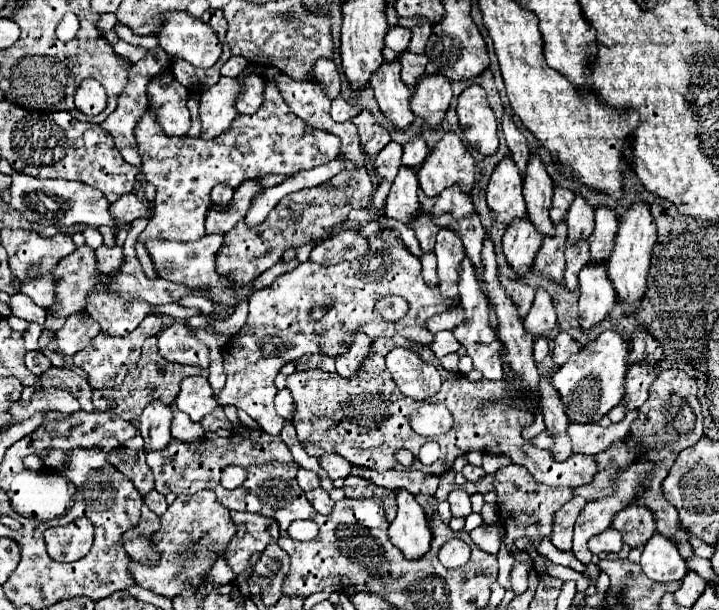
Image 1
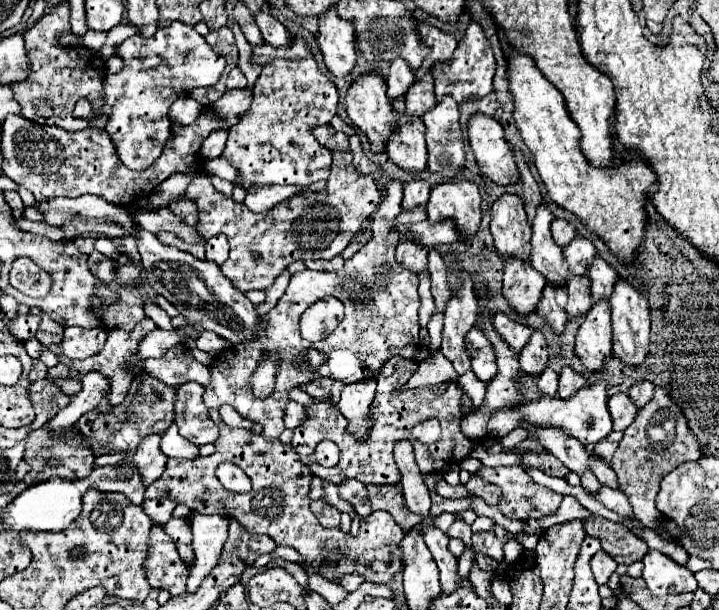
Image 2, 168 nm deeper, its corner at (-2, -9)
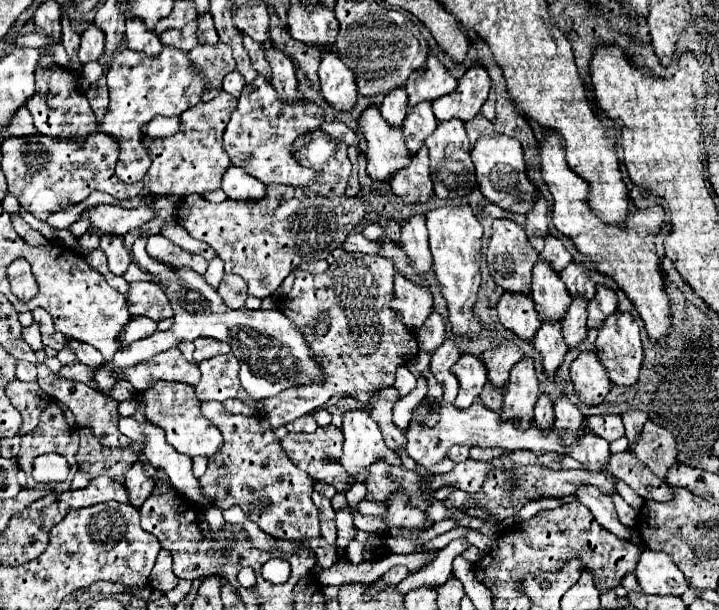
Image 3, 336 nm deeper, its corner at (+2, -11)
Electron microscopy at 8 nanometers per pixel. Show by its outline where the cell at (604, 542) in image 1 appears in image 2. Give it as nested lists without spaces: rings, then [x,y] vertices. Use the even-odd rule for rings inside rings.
[[[597,551],[595,557],[591,559],[591,569],[593,569],[593,575],[595,575],[595,581],[597,585],[605,585],[611,577],[611,573],[617,569],[617,563],[603,551]]]

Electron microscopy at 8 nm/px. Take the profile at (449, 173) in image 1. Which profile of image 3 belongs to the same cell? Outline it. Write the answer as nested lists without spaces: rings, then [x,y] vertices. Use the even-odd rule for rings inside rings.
[[[469,203],[465,205],[443,205],[437,209],[431,209],[427,215],[427,229],[429,229],[429,249],[433,253],[433,267],[437,273],[437,281],[441,287],[443,297],[447,299],[447,307],[449,307],[449,323],[453,333],[463,335],[467,333],[469,337],[477,335],[481,331],[479,319],[473,315],[473,305],[477,299],[477,289],[481,283],[481,273],[479,273],[479,257],[481,257],[481,237],[483,237],[483,227],[479,225],[477,217],[473,215],[473,209]]]

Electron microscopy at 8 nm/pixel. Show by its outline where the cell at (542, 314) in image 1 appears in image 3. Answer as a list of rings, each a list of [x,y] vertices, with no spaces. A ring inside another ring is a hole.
[[[525,357],[511,369],[511,377],[505,391],[505,407],[501,411],[503,419],[509,419],[511,415],[523,415],[523,419],[533,419],[531,411],[537,397],[539,379],[535,373],[535,361]]]

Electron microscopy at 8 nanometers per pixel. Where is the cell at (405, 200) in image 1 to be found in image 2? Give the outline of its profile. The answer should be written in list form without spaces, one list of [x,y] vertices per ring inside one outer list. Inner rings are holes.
[[[403,239],[399,245],[397,245],[397,257],[399,257],[399,263],[409,269],[411,273],[419,275],[423,271],[427,271],[427,253],[429,249],[427,247],[421,247],[413,241],[407,241]]]

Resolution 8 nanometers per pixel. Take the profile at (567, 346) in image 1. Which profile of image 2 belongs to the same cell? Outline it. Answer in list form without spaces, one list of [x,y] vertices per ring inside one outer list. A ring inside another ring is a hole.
[[[569,365],[561,371],[559,377],[559,397],[571,397],[571,393],[577,393],[579,389],[583,389],[583,385],[587,385],[587,379],[581,377],[577,371],[569,369]]]

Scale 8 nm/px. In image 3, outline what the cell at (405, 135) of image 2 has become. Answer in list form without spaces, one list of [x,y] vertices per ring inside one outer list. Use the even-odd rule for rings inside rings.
[[[423,145],[415,155],[411,155],[411,163],[399,169],[391,177],[391,191],[401,195],[405,203],[423,203],[433,195],[433,181],[429,173],[429,157],[427,147]]]

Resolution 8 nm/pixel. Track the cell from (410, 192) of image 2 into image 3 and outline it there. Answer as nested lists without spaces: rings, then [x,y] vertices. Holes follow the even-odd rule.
[[[411,215],[403,221],[399,221],[399,225],[401,225],[401,247],[411,257],[413,269],[417,273],[427,273],[431,269],[433,261],[431,261],[431,251],[429,251],[429,243],[427,243],[425,217]]]

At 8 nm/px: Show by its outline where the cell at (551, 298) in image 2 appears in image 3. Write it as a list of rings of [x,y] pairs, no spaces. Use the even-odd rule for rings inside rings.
[[[543,321],[543,325],[537,329],[533,337],[533,345],[543,355],[543,367],[549,377],[553,377],[567,353],[567,345],[563,341],[559,323],[561,321]]]

